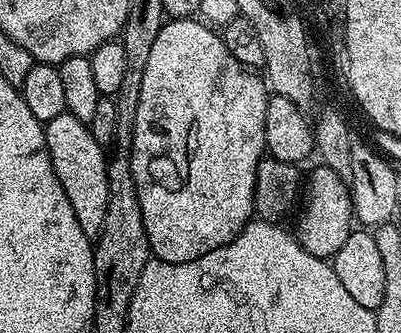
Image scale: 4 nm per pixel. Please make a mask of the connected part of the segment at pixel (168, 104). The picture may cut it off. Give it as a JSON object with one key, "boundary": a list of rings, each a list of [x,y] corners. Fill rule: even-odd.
{"boundary":[[[197,18],[170,19],[163,22],[160,33],[156,33],[156,41],[152,41],[152,49],[148,53],[148,66],[144,68],[140,81],[140,101],[136,105],[136,125],[132,141],[132,177],[136,181],[136,193],[140,197],[140,213],[144,217],[144,233],[148,233],[150,254],[165,263],[183,263],[196,261],[196,257],[204,257],[204,253],[212,253],[212,249],[220,249],[228,245],[241,233],[246,224],[251,222],[254,210],[254,186],[256,185],[257,167],[263,156],[267,154],[264,137],[264,113],[268,98],[268,87],[261,78],[257,79],[253,70],[242,66],[232,53],[228,53],[226,42],[213,26],[199,21]]]}

